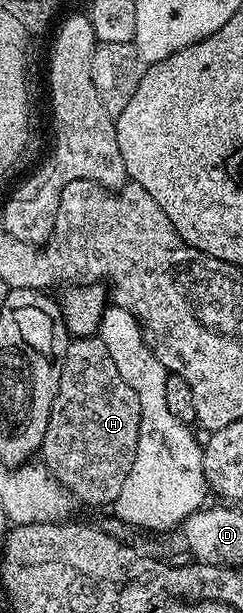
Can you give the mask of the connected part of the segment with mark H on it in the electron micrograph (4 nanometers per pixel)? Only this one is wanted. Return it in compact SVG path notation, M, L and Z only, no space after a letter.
M98 336L73 337L66 348L58 396L38 451L43 465L68 489L77 503L108 506L115 503L138 448L138 396L122 380L106 344Z

